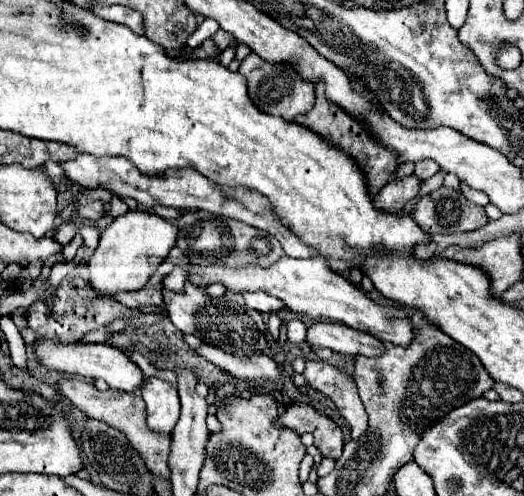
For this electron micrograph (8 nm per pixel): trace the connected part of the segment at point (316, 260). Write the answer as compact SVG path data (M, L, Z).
M283 256L269 268L261 268L257 264L245 264L245 266L231 268L231 266L217 266L217 264L201 266L201 264L189 262L187 268L175 266L173 272L169 272L163 278L163 288L181 292L181 288L185 288L185 282L197 284L201 288L207 288L207 286L219 282L229 292L267 292L269 296L283 300L285 306L291 308L293 312L309 314L309 318L313 318L313 320L339 322L349 328L369 332L369 334L377 336L379 340L393 342L397 346L407 346L411 342L411 338L415 336L409 316L405 312L401 312L397 308L375 304L361 288L353 286L347 278L333 272L327 266L327 260L323 256L311 256L311 258Z

